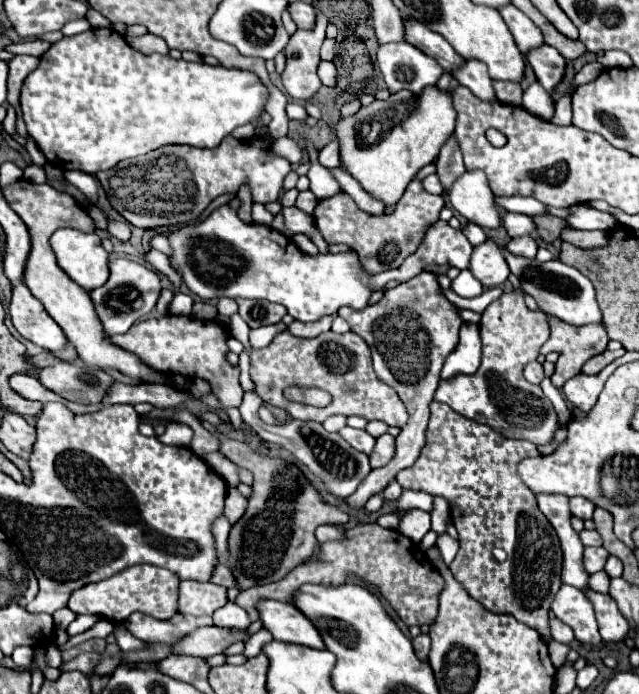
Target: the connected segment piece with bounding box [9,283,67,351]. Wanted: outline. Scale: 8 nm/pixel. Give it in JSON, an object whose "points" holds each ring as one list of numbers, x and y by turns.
{"points":[[19,283,11,289,11,305,9,305,13,327,35,345,47,351,59,351,65,347,67,337,61,327,51,319,45,311,43,303,31,295,31,291]]}

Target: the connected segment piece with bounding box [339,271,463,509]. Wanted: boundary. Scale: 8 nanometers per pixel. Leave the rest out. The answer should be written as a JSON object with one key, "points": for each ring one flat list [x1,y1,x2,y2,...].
{"points":[[429,271,419,273,395,289,387,289,379,303,369,305,363,311,343,307,339,309,339,315,349,323,353,333,367,341,373,353,373,369,377,377,395,387,409,413,407,425,401,427,401,433,395,437,395,457,387,465,373,469,363,479,359,489,345,499,349,507,361,509,373,495,381,495,385,487,395,481,401,469,407,469,419,457,419,451,425,445,429,403,433,401,435,389,439,387,439,373,443,363,459,341,459,327,463,319,459,309,439,293,439,283]]}

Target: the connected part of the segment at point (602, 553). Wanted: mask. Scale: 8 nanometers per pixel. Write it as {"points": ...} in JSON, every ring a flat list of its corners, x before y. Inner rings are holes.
{"points":[[585,547,585,551,583,551,583,567,585,567,585,571,589,575,601,571,607,557,609,557,609,553,603,547]]}

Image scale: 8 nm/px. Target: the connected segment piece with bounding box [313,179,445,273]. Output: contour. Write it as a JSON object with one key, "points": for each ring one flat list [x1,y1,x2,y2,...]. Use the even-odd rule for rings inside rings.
{"points":[[415,179,409,183,405,195,397,203,397,209,391,215,373,217,361,211,355,201,347,193,339,193,331,199,323,199,315,207,315,225,319,227,319,233,323,239,331,243,345,243,351,249,359,253,359,261,367,273,381,273,387,269,397,269,415,249,419,247,419,241,423,241,423,233,439,221,439,213,443,209,445,201,441,195,431,195,423,189,421,181]]}

